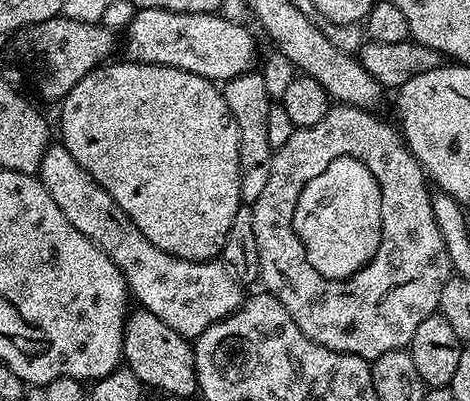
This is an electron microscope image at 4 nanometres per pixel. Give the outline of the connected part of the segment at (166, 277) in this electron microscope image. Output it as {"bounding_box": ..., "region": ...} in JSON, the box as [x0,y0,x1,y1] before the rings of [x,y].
{"bounding_box":[37,141,244,341],"region":[[[55,141],[48,146],[45,157],[41,157],[37,177],[45,185],[49,197],[53,197],[53,201],[57,201],[57,209],[61,209],[61,213],[65,213],[65,217],[69,217],[69,225],[73,225],[78,231],[85,233],[85,237],[89,237],[89,241],[98,245],[113,261],[113,265],[117,265],[117,269],[121,269],[127,282],[128,292],[133,296],[134,302],[136,299],[139,302],[136,304],[142,310],[153,313],[153,317],[165,321],[165,325],[169,325],[169,329],[177,329],[179,335],[184,335],[186,339],[194,341],[201,333],[205,333],[205,329],[209,329],[209,325],[229,317],[243,303],[244,284],[238,283],[235,274],[222,261],[206,263],[189,261],[181,257],[173,257],[169,253],[165,253],[165,249],[157,249],[153,245],[153,241],[149,241],[149,237],[145,237],[145,233],[141,233],[141,229],[137,229],[137,225],[133,225],[133,221],[121,209],[121,205],[117,205],[117,201],[113,201],[113,197],[109,197],[106,189],[79,164],[77,157],[73,157],[73,153],[69,153],[69,149],[64,147],[62,142]]]}

